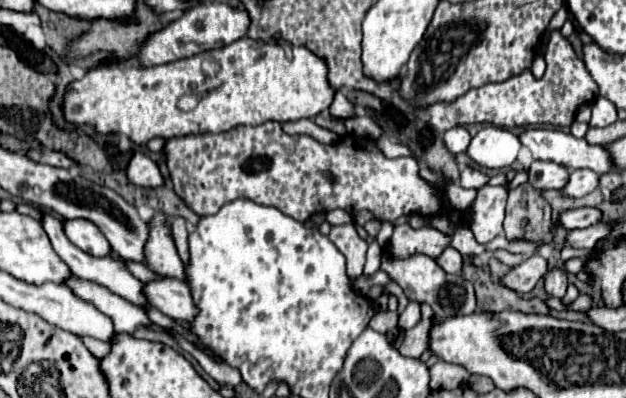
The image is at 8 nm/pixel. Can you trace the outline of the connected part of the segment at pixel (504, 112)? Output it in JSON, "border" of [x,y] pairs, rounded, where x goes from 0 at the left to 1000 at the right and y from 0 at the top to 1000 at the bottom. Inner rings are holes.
{"border":[[[885,75],[879,88],[871,126],[871,156],[872,186],[863,201],[853,196],[850,176],[840,171],[799,211],[773,211],[767,221],[754,221],[735,246],[728,246],[728,256],[696,256],[687,266],[671,266],[665,271],[665,281],[681,286],[690,329],[696,334],[700,327],[706,337],[725,317],[770,307],[799,322],[843,312],[882,312],[891,322],[911,322],[917,312],[923,271],[952,251],[955,211],[936,176],[933,151],[917,131],[914,111],[895,85],[895,75]]]}

